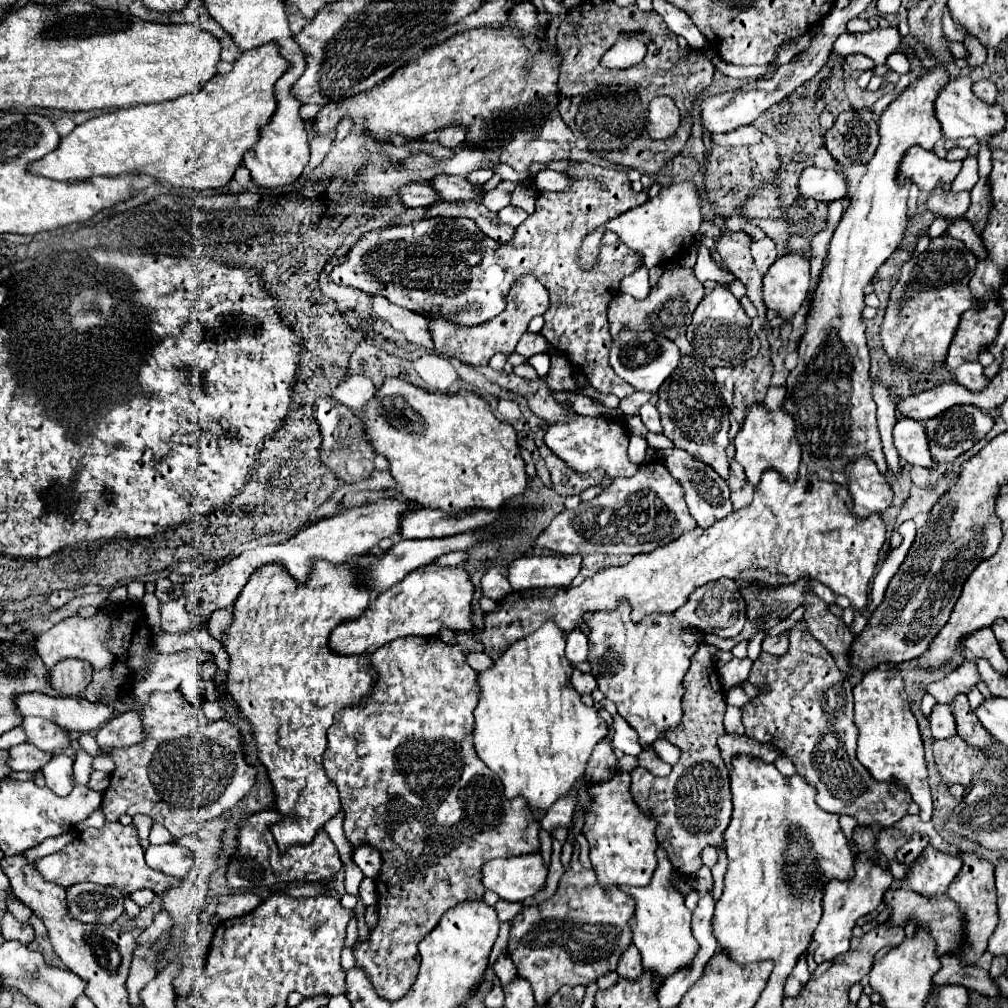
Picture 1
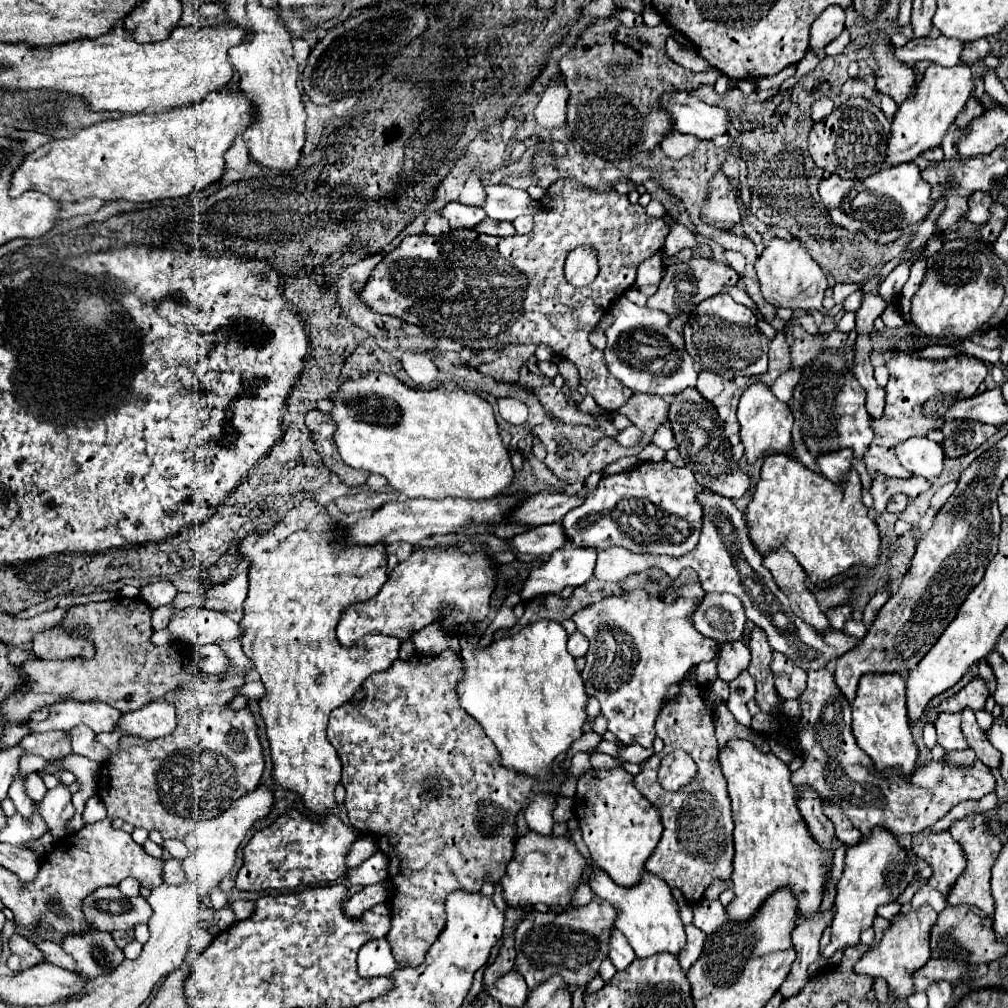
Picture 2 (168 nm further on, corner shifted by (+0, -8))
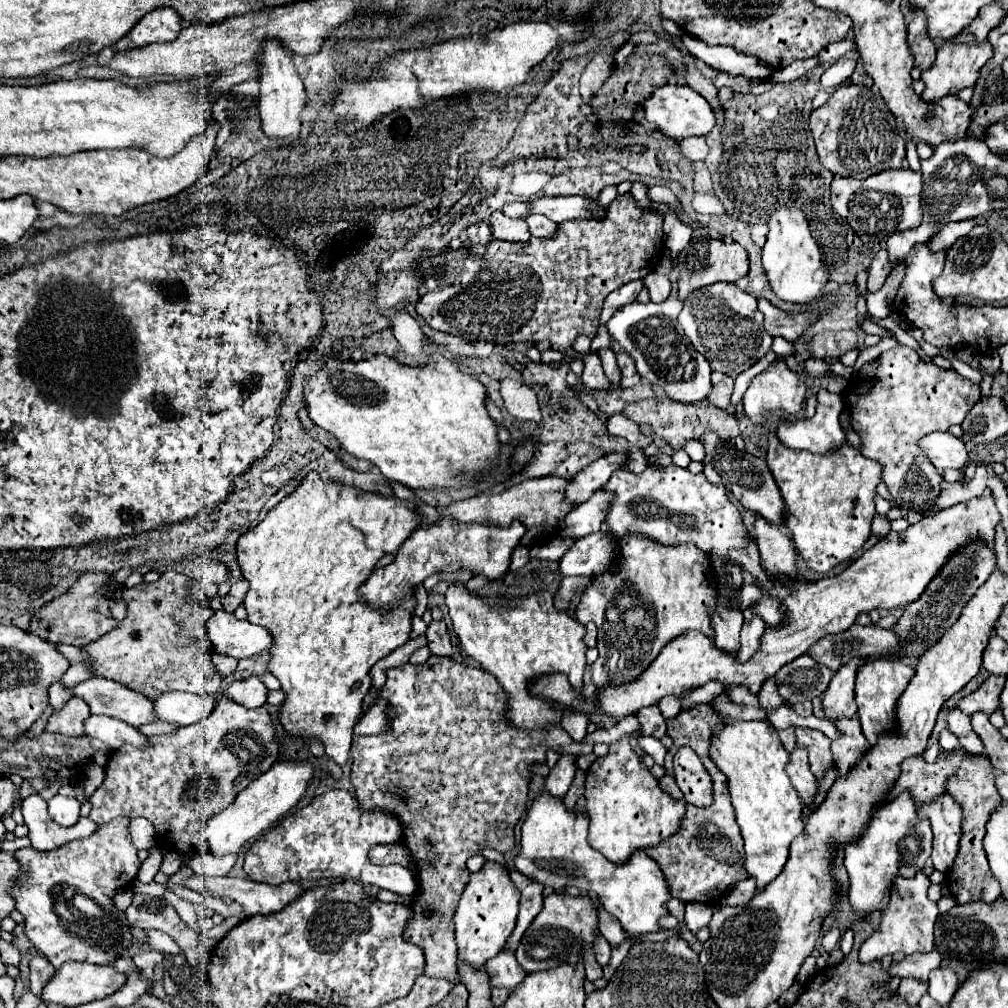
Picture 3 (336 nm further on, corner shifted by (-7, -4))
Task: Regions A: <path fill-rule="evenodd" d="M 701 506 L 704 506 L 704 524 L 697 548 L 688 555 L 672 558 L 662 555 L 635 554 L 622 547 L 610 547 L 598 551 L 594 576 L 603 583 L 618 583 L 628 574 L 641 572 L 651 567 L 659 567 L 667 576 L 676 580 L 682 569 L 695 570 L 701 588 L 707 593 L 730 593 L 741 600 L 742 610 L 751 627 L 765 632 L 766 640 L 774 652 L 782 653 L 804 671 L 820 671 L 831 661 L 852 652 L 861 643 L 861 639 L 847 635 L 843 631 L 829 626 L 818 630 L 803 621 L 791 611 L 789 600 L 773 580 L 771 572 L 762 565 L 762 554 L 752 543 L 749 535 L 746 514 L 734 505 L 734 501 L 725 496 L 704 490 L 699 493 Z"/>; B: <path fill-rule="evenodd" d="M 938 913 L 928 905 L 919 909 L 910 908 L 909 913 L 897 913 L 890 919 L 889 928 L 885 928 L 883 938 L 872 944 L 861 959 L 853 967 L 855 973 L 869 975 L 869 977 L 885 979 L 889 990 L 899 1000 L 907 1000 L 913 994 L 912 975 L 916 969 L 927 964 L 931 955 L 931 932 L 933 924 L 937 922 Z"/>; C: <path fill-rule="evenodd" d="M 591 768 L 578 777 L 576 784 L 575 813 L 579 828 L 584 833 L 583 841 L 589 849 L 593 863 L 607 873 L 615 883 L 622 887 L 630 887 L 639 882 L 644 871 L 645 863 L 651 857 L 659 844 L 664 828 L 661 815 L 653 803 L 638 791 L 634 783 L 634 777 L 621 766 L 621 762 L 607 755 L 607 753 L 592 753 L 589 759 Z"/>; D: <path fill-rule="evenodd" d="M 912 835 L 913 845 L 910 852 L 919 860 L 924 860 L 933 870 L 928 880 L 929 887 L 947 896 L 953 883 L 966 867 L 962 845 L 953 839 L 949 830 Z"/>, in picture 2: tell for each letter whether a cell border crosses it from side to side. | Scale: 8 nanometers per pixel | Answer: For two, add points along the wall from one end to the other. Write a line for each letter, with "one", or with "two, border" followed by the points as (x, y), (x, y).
A: one
B: one
C: two, border (621, 766), (600, 769), (591, 768)
D: one

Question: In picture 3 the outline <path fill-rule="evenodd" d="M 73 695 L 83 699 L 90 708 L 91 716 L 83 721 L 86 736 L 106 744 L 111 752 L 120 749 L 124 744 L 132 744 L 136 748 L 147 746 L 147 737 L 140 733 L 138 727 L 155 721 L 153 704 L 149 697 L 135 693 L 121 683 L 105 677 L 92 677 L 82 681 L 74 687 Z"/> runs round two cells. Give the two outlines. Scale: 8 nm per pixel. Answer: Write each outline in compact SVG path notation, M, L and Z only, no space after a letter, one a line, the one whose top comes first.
M92 677L82 681L74 687L73 695L85 701L91 715L115 717L136 728L155 721L149 697L105 677Z
M91 715L83 721L83 728L88 737L106 744L111 752L120 749L124 744L132 744L136 748L147 746L147 737L138 728L119 721L115 717Z

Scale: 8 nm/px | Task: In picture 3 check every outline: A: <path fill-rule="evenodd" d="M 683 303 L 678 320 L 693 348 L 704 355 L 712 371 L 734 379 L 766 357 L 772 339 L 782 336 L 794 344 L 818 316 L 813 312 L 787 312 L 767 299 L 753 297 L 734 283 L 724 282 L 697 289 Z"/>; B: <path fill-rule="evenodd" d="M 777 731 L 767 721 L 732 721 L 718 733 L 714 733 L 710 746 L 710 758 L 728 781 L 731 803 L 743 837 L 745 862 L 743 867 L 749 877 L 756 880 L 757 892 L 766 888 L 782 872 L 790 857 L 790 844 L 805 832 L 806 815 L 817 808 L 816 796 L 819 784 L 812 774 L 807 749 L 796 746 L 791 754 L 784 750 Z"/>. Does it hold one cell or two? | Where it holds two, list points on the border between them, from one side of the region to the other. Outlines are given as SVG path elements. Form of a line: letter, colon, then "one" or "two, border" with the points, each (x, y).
A: two, border (757, 298), (756, 303), (762, 313), (763, 326), (774, 337)
B: two, border (789, 754), (784, 767), (785, 772), (805, 809)

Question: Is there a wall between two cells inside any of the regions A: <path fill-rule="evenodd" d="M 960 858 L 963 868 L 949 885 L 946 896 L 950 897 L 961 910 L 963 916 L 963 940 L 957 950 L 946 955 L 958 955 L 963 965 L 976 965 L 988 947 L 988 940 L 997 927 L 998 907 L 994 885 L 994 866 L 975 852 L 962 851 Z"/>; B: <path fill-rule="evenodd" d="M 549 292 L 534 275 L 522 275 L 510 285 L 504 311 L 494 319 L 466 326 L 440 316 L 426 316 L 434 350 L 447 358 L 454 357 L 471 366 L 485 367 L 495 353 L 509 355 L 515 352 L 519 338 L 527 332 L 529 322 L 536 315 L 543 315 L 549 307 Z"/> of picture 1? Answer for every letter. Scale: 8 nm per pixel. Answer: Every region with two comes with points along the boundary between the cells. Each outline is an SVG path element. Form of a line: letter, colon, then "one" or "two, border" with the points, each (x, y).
A: one
B: one

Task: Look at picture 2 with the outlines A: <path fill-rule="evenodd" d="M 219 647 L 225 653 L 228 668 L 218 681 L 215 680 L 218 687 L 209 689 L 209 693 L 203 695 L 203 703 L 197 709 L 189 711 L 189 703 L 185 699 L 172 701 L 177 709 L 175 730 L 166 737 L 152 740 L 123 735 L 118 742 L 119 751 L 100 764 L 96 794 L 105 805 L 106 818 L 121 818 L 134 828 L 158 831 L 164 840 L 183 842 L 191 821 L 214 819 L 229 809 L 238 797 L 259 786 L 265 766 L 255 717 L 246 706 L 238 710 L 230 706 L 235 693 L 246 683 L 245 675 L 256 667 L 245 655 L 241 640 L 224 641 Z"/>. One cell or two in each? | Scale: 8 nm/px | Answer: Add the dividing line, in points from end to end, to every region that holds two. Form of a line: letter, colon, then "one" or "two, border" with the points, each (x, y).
A: one

